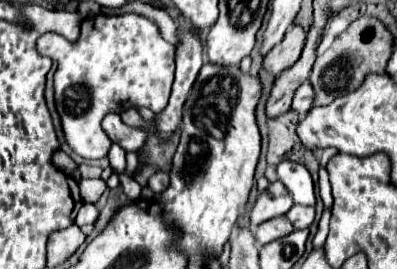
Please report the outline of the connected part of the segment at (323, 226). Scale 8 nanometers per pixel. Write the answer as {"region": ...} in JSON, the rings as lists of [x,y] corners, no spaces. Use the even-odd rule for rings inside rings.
{"region":[[[327,208],[323,212],[322,217],[318,223],[318,231],[313,239],[314,249],[318,249],[324,245],[327,235],[329,233],[329,223],[331,218],[331,208]]]}

